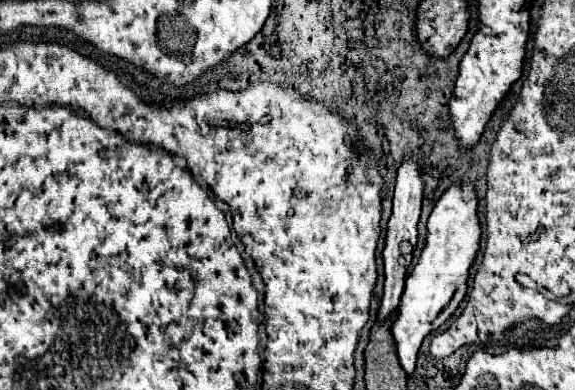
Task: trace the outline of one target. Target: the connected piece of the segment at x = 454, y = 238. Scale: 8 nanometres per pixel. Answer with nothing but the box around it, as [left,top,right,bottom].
[392,180,482,374]

